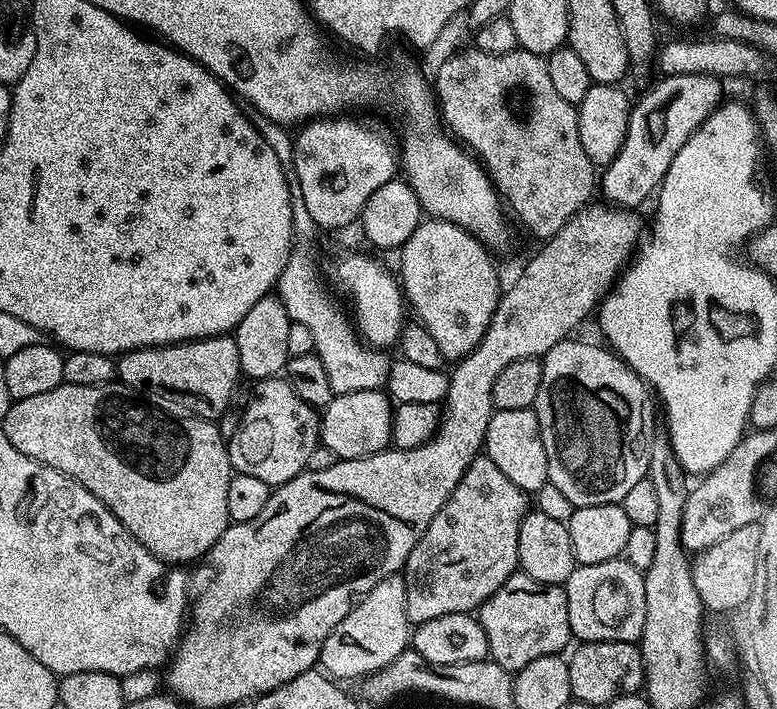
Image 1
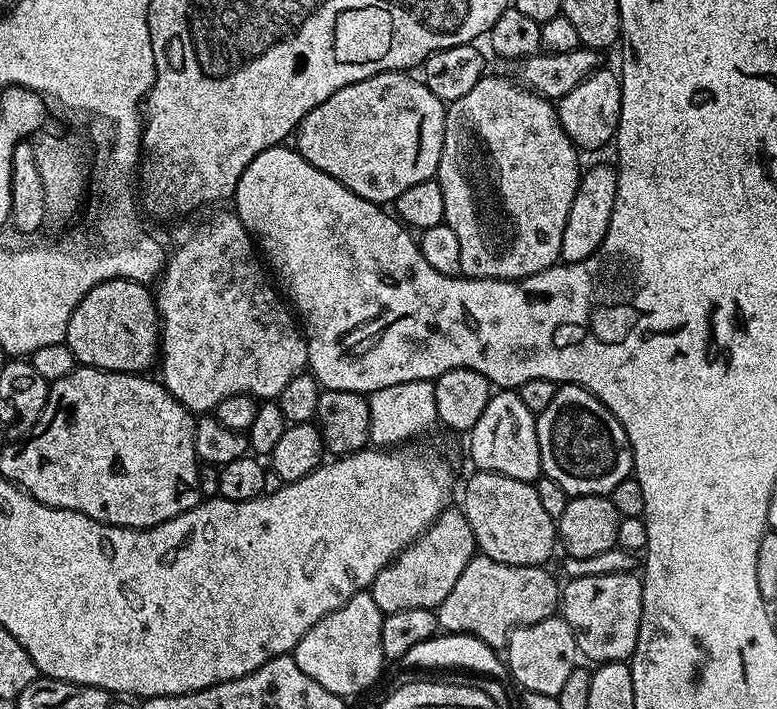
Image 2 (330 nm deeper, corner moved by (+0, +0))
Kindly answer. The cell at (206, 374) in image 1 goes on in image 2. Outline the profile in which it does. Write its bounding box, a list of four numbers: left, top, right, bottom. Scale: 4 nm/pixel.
[68,280,162,373]

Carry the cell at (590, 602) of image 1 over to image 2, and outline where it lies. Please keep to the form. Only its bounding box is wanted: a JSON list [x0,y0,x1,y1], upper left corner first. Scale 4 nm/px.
[559,572,642,665]

